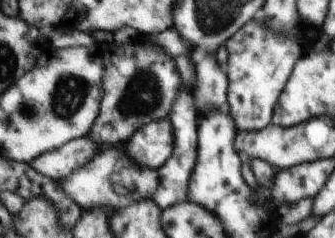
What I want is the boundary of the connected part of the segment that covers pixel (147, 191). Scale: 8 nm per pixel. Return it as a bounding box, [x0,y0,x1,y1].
[61,149,159,212]

